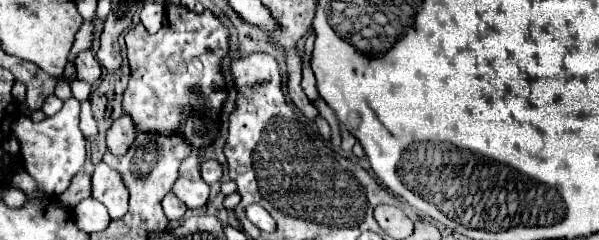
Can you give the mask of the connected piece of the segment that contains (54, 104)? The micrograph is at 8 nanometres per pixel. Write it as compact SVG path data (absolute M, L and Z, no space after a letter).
M50 95L50 97L44 101L44 105L42 105L42 113L44 113L46 117L52 117L54 113L60 111L60 107L62 107L60 99L58 99L56 95Z

